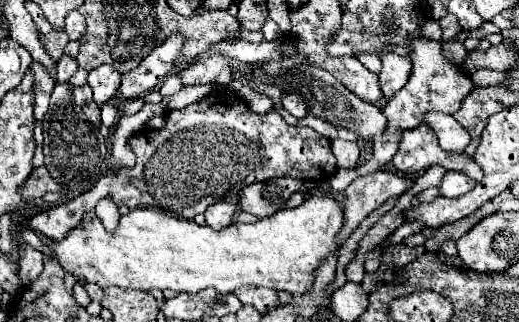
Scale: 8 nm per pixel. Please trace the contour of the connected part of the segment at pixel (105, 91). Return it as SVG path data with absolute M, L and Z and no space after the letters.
M103 64L103 66L89 72L87 82L93 90L93 100L101 106L101 104L105 104L105 102L109 102L111 98L117 96L121 74L117 70L113 70L111 66Z

